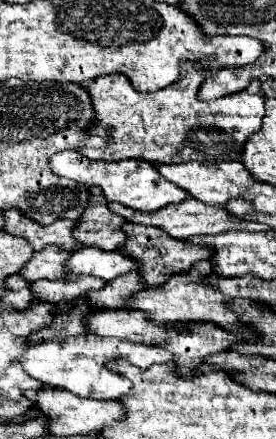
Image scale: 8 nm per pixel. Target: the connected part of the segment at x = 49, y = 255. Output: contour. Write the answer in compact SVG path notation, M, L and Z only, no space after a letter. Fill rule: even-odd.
M44 247L42 251L36 251L28 263L22 265L22 271L18 271L20 277L26 281L38 281L38 279L60 279L68 275L68 271L62 271L62 263L66 261L66 255L70 255L68 249L60 247Z

